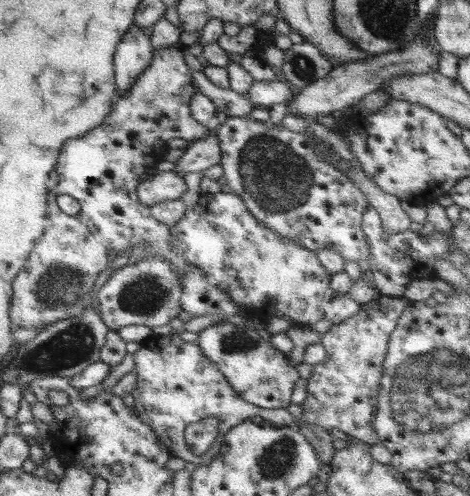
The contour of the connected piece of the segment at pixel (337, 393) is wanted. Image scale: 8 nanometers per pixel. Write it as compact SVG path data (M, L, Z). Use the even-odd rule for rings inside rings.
M378 292L375 299L361 305L361 311L354 318L334 324L329 331L322 335L320 343L325 348L327 359L323 363L312 366L312 374L307 385L309 394L301 405L300 421L316 425L326 432L336 429L366 444L380 443L380 437L376 435L376 429L373 428L373 418L380 399L384 362L387 358L392 334L395 333L400 317L406 313L408 305L410 303L401 297L392 297Z

